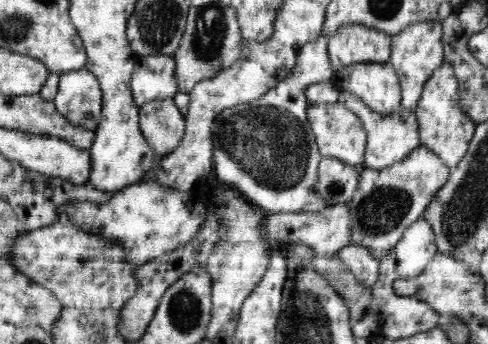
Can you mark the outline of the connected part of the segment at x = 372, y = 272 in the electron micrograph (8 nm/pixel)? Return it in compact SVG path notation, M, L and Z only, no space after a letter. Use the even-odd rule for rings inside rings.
M349 247L341 249L337 253L338 257L346 263L347 271L362 284L362 287L372 288L378 281L379 267L377 259L363 247Z

